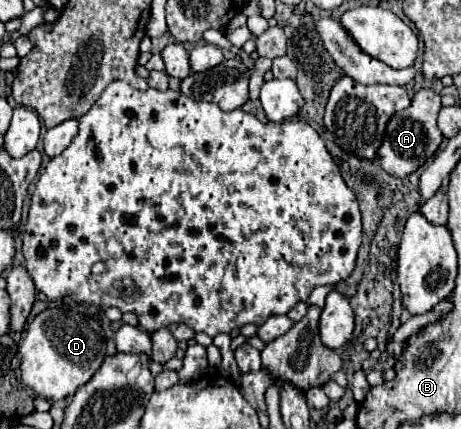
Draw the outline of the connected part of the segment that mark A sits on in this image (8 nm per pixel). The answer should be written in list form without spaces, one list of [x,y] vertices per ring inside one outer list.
[[[419,90],[411,98],[409,108],[399,110],[391,116],[391,120],[387,122],[381,146],[377,150],[377,158],[383,170],[387,170],[391,176],[405,178],[411,172],[415,172],[419,166],[423,166],[425,160],[435,154],[435,150],[439,148],[443,140],[443,134],[437,128],[439,110],[441,110],[441,96],[433,90]]]

